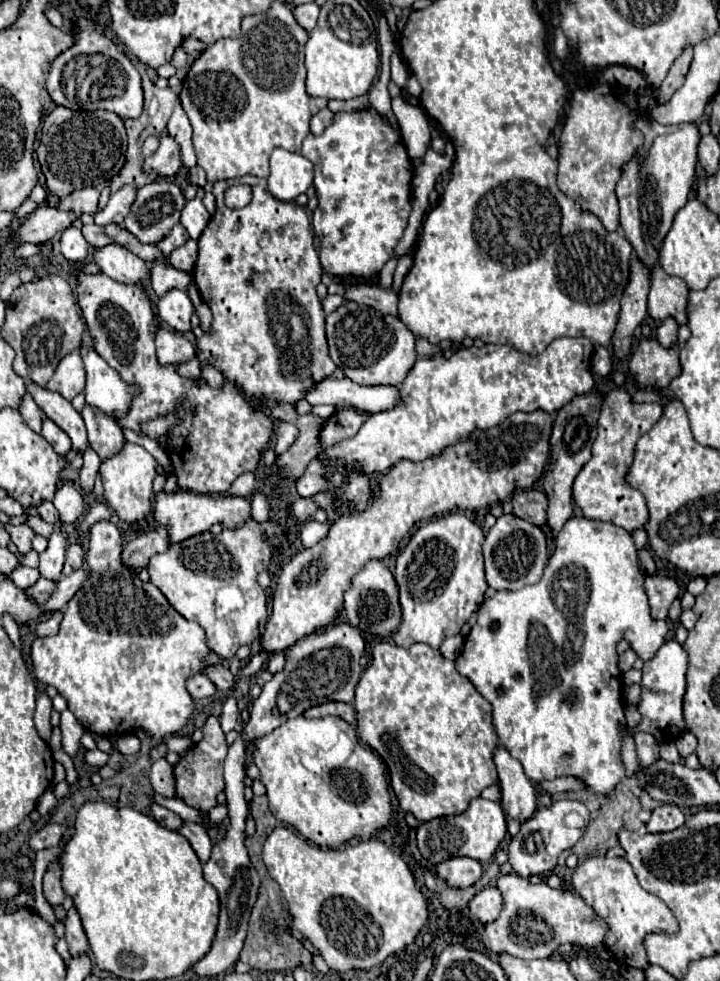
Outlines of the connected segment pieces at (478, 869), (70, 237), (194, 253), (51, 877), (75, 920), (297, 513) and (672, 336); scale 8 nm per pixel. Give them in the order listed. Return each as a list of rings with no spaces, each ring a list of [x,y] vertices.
[[[450,857],[442,861],[438,867],[438,879],[448,883],[450,887],[470,887],[482,877],[482,865],[470,857]]]
[[[78,225],[68,227],[68,229],[62,231],[60,251],[62,251],[64,259],[68,263],[72,263],[72,265],[82,265],[82,263],[88,261],[88,257],[90,257],[90,245],[82,237],[82,231],[80,231]]]
[[[190,239],[186,245],[182,245],[180,249],[174,249],[170,253],[170,263],[180,271],[190,271],[196,263],[196,257],[198,257],[198,245],[196,245],[196,241]]]
[[[50,863],[44,875],[44,895],[50,907],[58,907],[64,903],[64,891],[60,889],[60,869],[56,863]]]
[[[74,907],[66,915],[66,941],[68,941],[72,957],[80,957],[80,955],[86,955],[90,951],[90,945],[88,945],[80,915],[76,913]]]
[[[298,497],[296,501],[294,501],[294,517],[298,519],[298,521],[306,521],[306,519],[310,519],[310,515],[314,515],[314,511],[318,509],[318,505],[314,503],[314,499],[312,497],[308,497],[308,499],[304,499],[304,497]]]
[[[668,317],[668,319],[658,327],[658,331],[656,331],[656,339],[658,339],[664,347],[674,345],[674,343],[678,341],[676,335],[678,335],[678,323],[676,323],[674,317]]]

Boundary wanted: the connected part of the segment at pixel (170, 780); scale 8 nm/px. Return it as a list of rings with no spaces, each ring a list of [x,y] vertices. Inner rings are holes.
[[[158,759],[150,771],[150,783],[154,791],[162,797],[176,797],[176,783],[172,765],[166,759]]]

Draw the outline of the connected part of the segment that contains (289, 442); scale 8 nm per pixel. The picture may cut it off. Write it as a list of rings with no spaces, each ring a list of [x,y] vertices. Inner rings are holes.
[[[280,423],[280,427],[278,427],[278,433],[276,433],[276,437],[278,437],[278,441],[276,441],[276,445],[274,445],[274,451],[276,453],[284,453],[284,451],[288,451],[292,445],[294,445],[294,441],[298,439],[298,427],[294,425],[294,423]]]

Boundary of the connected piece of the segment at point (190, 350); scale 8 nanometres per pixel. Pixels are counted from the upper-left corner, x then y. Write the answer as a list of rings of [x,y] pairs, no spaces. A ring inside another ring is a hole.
[[[158,327],[156,331],[156,357],[160,365],[168,363],[184,363],[194,357],[194,347],[192,343],[184,337],[178,335],[166,327]]]

